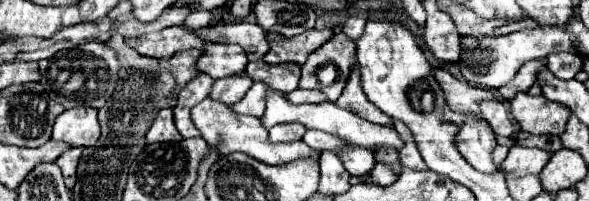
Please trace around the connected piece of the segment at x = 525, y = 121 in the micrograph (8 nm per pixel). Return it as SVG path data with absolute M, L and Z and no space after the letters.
M517 92L511 100L513 118L519 122L521 130L531 134L563 134L565 122L571 110L559 102L551 102L545 96L531 96L527 92Z

